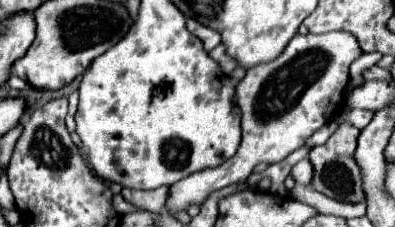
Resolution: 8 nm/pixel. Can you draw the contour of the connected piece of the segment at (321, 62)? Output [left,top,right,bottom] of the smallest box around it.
[166,30,362,210]

